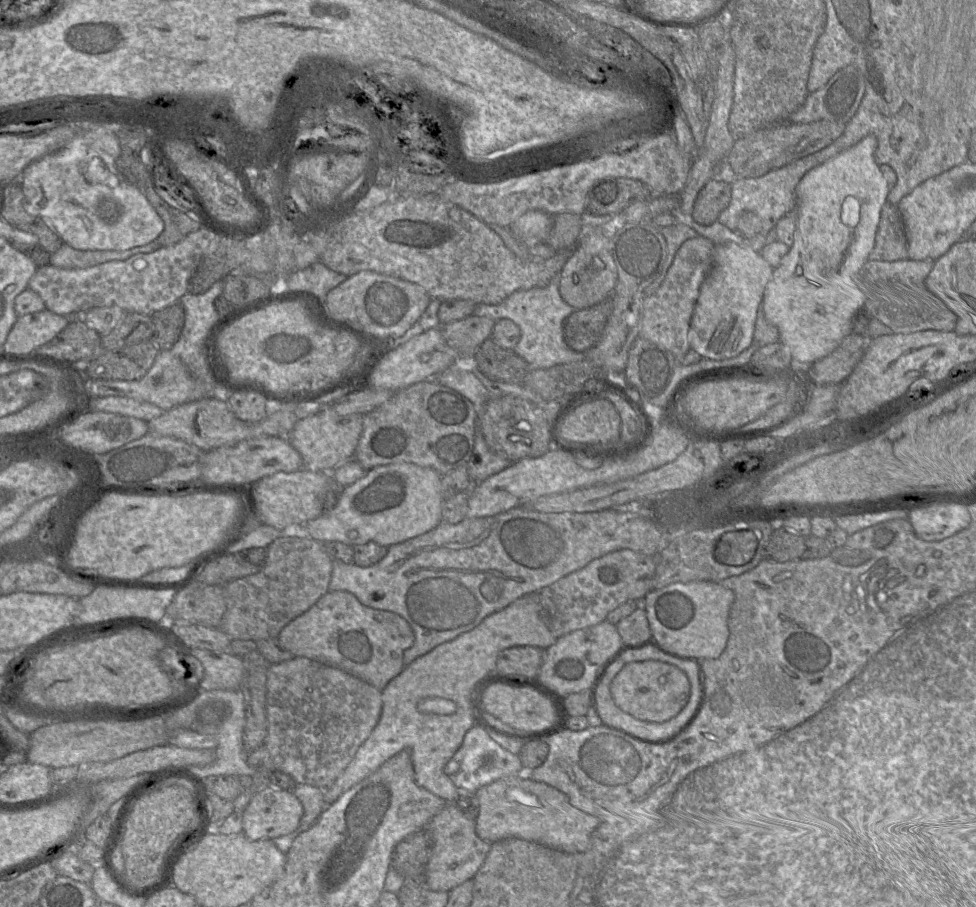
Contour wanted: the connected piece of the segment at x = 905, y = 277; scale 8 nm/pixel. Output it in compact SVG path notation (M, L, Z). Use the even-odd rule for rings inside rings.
M910 259L870 261L863 271L863 307L856 311L868 318L879 320L893 333L922 330L953 331L956 315L926 286L934 262Z

